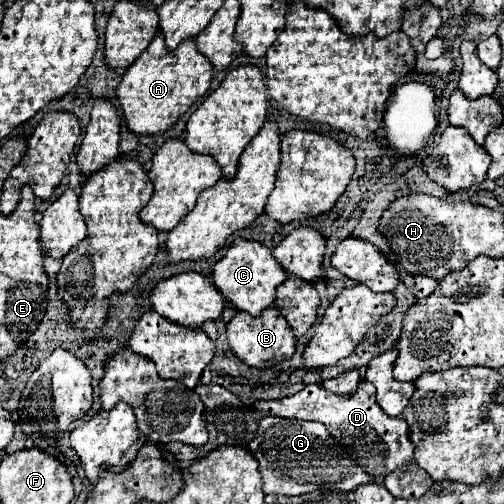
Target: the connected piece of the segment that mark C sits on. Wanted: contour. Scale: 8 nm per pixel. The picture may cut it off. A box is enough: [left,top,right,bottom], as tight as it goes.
[213,238,287,316]

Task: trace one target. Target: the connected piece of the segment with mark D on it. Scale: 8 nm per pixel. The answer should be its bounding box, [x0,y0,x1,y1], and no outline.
[255,380,415,484]

